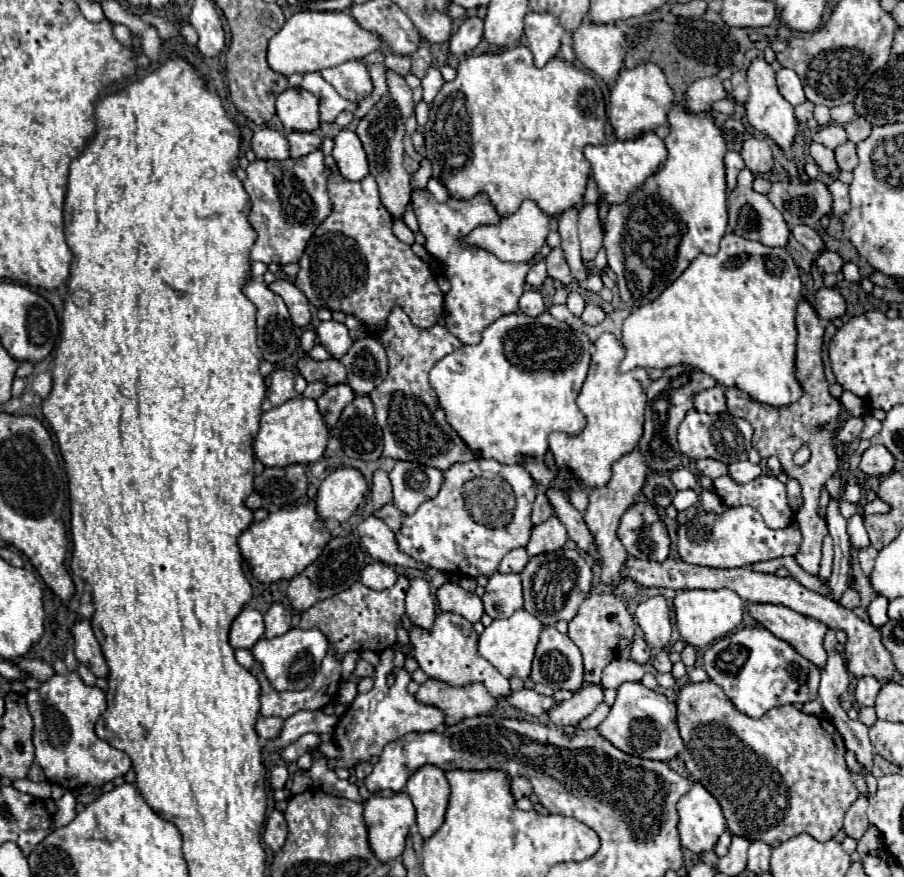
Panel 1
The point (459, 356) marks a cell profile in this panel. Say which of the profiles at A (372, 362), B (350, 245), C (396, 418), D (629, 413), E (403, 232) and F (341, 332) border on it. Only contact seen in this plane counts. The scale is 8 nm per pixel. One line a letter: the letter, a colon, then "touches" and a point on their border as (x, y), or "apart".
A: apart
B: apart
C: touches (442, 408)
D: touches (577, 405)
E: apart
F: apart

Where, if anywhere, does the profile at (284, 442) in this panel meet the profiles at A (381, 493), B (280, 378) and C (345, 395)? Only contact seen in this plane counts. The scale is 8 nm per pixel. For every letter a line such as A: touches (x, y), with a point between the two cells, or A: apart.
A: apart
B: touches (286, 401)
C: touches (322, 416)

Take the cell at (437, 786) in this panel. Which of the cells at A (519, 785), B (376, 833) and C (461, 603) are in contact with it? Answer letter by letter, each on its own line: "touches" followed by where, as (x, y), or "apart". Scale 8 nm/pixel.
A: apart
B: touches (412, 804)
C: apart

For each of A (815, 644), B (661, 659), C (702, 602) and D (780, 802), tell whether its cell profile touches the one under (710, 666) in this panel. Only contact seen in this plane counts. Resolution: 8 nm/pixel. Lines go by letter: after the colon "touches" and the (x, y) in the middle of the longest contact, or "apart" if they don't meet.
A: touches (788, 644)
B: apart
C: touches (724, 635)
D: touches (732, 702)

